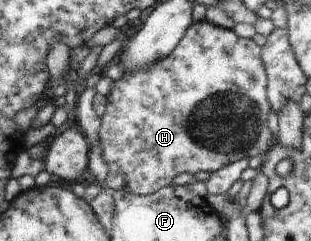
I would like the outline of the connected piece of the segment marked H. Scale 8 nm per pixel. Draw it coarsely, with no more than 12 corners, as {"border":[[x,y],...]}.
{"border":[[207,20],[113,82],[105,190],[274,145],[261,48]]}

